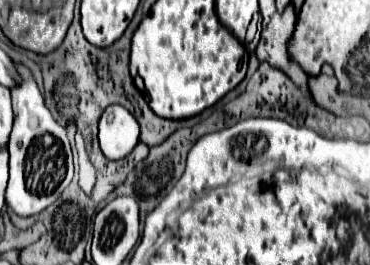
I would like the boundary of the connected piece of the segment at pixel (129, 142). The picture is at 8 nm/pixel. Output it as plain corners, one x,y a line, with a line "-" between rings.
119,104
109,106
99,120
99,142
109,160
125,158
139,142
139,124
133,114

